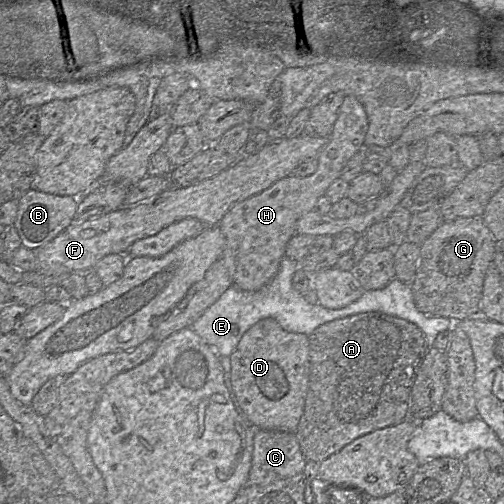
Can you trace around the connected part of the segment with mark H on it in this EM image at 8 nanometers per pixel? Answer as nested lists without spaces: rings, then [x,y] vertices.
[[[346,95],[339,107],[328,142],[317,157],[316,171],[307,177],[287,176],[261,193],[234,204],[218,224],[225,239],[221,259],[233,279],[233,285],[244,291],[257,291],[277,275],[285,248],[295,235],[298,220],[313,210],[317,200],[338,178],[346,163],[364,146],[368,119],[363,105]]]

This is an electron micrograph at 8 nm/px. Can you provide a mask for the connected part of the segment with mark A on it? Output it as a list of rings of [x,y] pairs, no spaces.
[[[381,312],[327,322],[309,336],[309,390],[295,436],[307,461],[322,462],[354,440],[409,418],[410,393],[429,350],[418,326]]]

